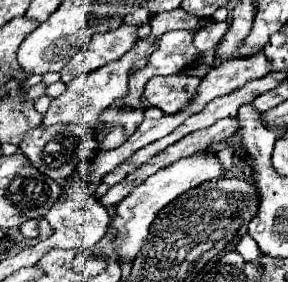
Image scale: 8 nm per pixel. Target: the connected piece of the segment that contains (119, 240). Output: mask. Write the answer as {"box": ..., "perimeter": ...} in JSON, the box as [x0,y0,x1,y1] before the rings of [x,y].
{"box":[111,148,223,262],"perimeter":[[[207,148],[205,152],[197,152],[195,156],[187,156],[187,158],[173,162],[165,170],[159,170],[157,174],[147,178],[139,188],[135,188],[125,200],[121,200],[121,204],[117,204],[117,216],[111,222],[117,232],[115,246],[119,252],[119,262],[123,262],[123,260],[133,262],[133,258],[137,256],[137,252],[141,250],[141,246],[149,234],[149,226],[151,226],[153,218],[157,216],[157,212],[161,208],[165,208],[169,202],[173,202],[183,192],[187,192],[207,180],[221,178],[221,176],[223,176],[223,166],[221,166],[219,158],[215,156],[215,152],[211,148]]]}

